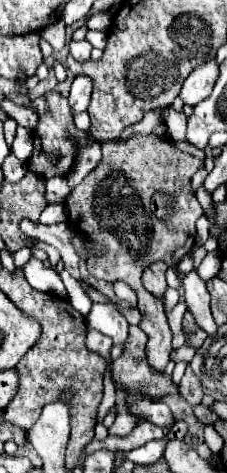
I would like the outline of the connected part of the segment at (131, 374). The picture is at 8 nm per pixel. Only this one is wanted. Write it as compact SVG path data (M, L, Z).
M130 327L130 337L126 341L124 353L112 363L112 379L122 383L130 393L140 393L146 397L154 397L160 393L178 395L180 385L172 381L162 371L154 371L146 359L146 343L148 337L140 327Z

